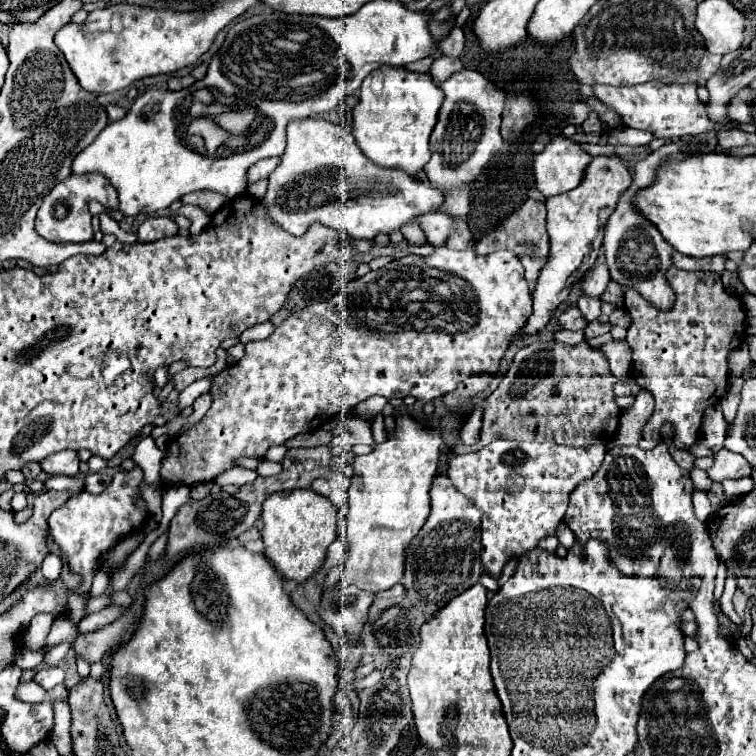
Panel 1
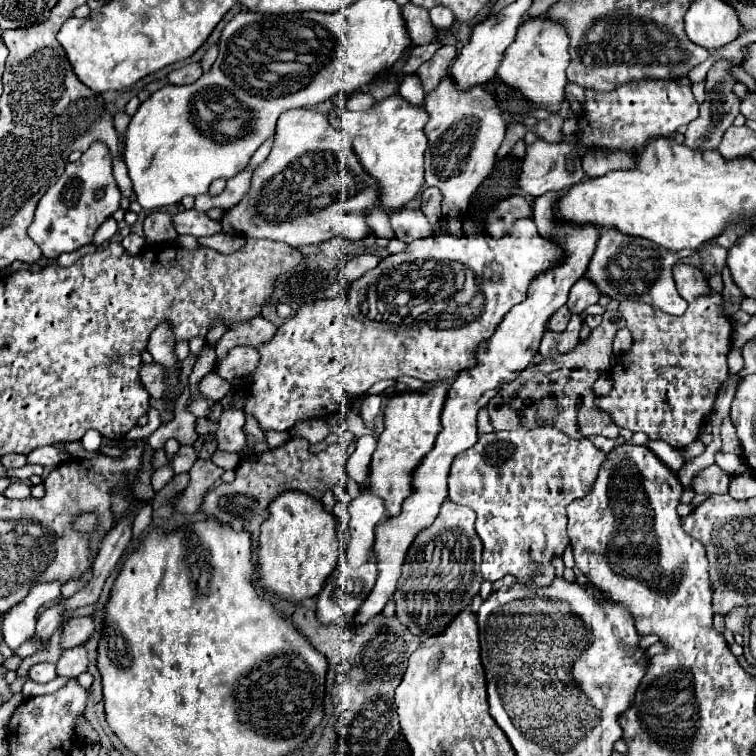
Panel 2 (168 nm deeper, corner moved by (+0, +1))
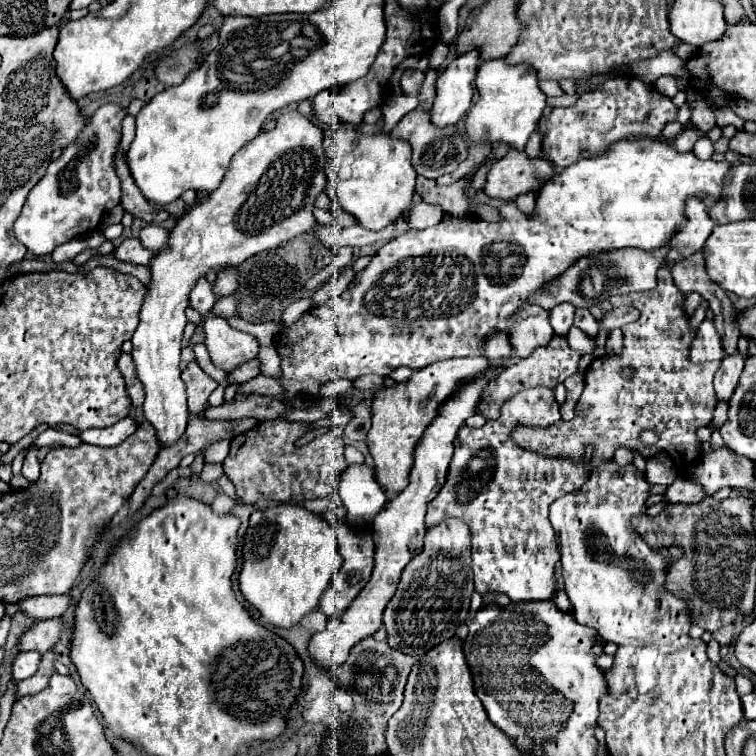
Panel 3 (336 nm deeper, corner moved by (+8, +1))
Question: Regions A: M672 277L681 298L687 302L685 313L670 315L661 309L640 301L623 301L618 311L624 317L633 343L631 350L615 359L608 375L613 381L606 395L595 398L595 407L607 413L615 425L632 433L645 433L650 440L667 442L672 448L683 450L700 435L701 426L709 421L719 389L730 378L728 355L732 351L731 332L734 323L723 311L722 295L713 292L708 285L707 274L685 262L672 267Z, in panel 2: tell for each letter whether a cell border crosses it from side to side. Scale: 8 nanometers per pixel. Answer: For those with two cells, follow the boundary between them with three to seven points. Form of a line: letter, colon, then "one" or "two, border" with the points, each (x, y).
A: one

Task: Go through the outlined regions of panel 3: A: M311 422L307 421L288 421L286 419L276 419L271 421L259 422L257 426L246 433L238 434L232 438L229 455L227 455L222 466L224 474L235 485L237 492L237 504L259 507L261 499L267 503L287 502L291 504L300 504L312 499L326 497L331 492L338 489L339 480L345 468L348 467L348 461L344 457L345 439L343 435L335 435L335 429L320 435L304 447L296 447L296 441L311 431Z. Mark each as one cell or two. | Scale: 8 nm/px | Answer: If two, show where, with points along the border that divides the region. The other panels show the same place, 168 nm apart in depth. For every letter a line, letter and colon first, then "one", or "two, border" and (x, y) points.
A: one

